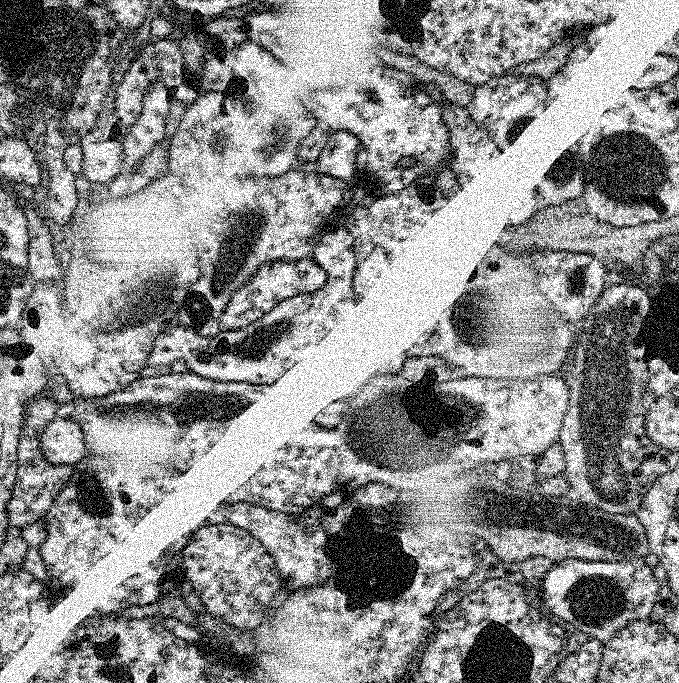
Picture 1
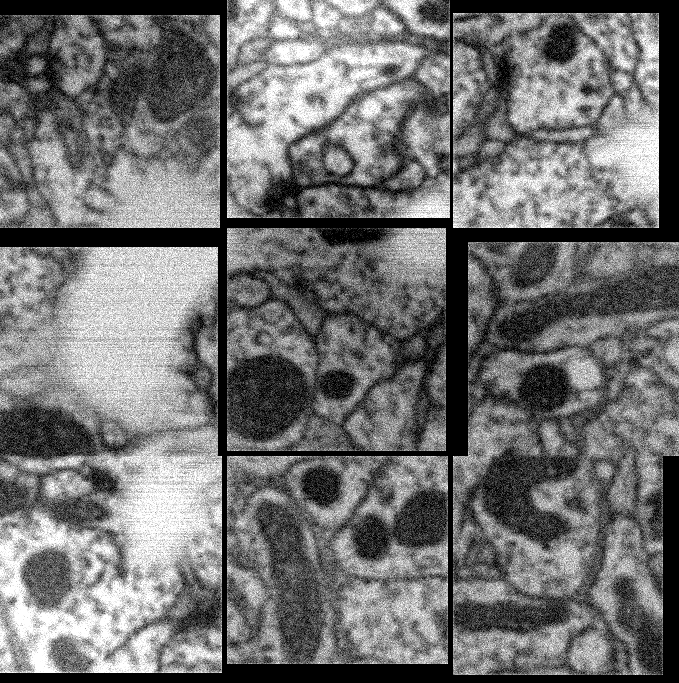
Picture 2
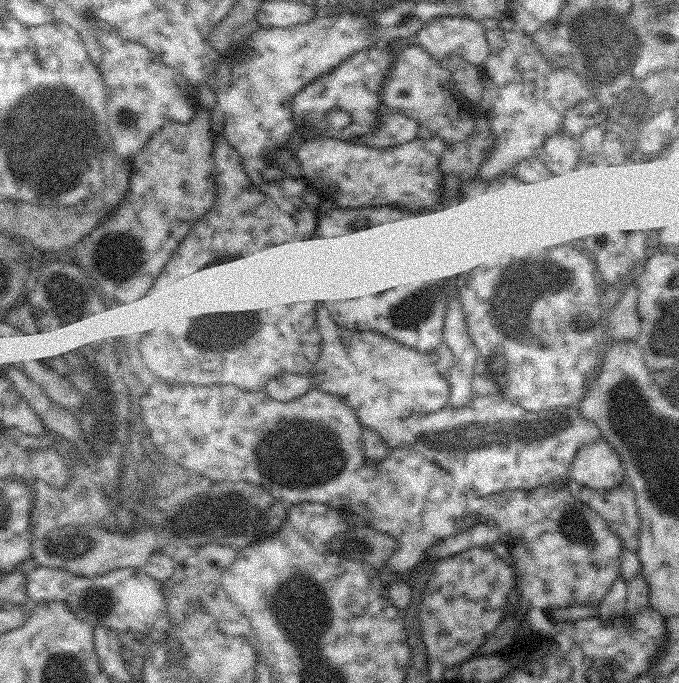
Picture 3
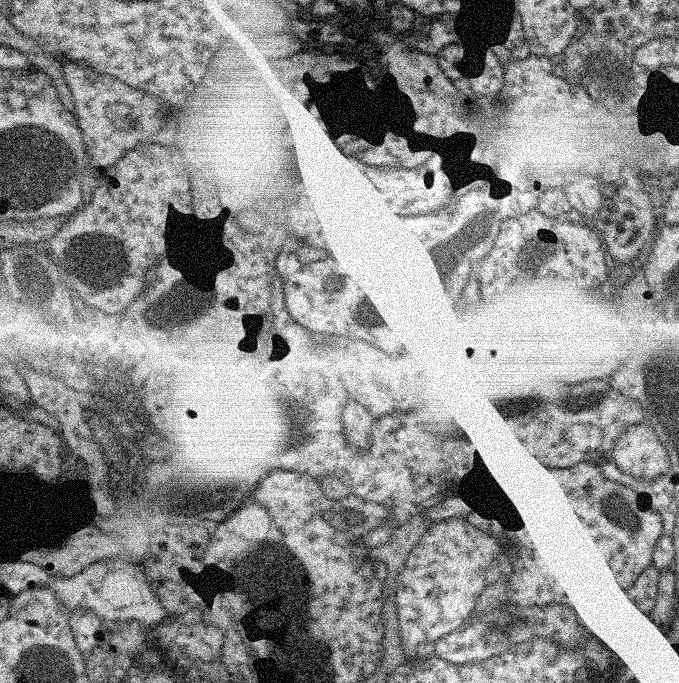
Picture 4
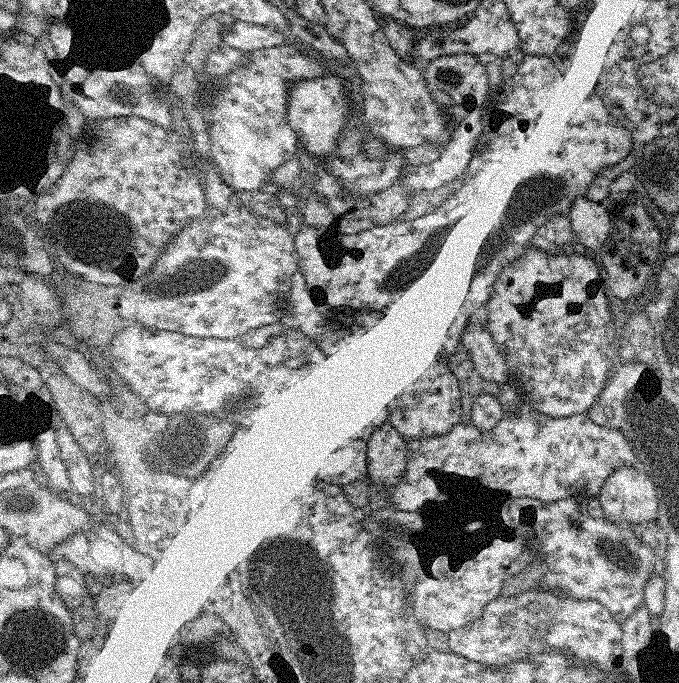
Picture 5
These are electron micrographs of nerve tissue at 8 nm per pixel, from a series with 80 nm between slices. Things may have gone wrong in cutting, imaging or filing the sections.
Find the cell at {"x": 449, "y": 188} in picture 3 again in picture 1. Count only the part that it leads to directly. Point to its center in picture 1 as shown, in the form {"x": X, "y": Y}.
{"x": 270, "y": 284}

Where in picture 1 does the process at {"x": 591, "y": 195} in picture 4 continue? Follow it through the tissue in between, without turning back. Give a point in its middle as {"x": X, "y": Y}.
{"x": 101, "y": 148}

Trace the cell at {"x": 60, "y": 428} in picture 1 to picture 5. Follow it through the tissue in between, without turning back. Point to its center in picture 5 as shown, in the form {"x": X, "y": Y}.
{"x": 629, "y": 496}

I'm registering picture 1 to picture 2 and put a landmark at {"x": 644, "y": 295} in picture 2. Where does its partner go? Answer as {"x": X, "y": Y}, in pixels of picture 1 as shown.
{"x": 501, "y": 512}

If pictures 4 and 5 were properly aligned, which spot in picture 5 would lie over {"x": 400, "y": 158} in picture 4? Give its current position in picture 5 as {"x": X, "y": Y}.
{"x": 380, "y": 171}

